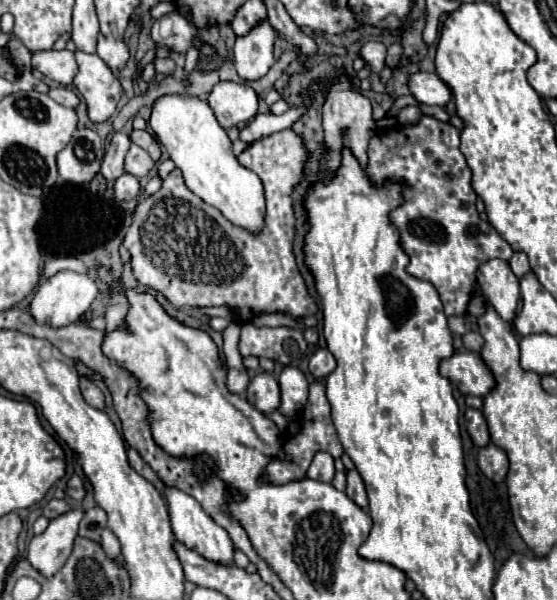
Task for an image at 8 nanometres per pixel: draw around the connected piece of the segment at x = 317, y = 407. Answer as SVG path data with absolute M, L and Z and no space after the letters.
M315 380L309 384L309 400L305 404L305 410L303 410L303 416L299 420L299 430L295 436L291 436L289 440L285 438L283 440L283 458L271 458L271 464L267 464L263 476L261 476L261 482L269 482L269 484L287 484L291 480L303 480L313 456L317 452L327 452L331 454L333 458L341 458L343 454L343 446L337 438L337 432L335 432L335 426L331 422L331 416L329 416L329 402L327 398L323 396L325 394L325 384Z

